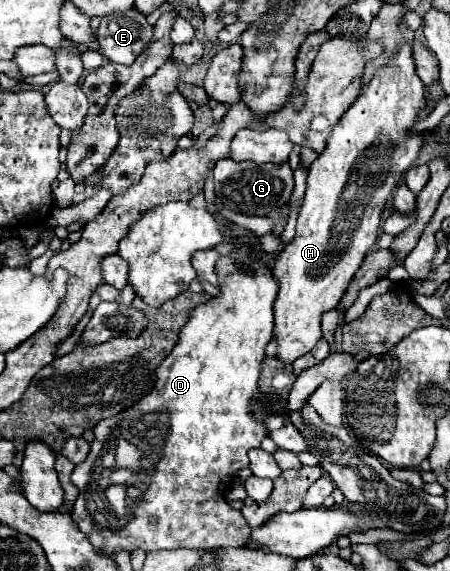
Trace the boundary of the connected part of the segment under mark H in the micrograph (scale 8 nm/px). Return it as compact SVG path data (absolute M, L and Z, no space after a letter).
M412 42L398 46L398 52L390 62L376 70L370 84L362 88L356 102L344 112L328 138L324 152L310 164L306 196L298 214L296 236L278 254L274 264L274 280L278 282L278 296L274 302L274 332L278 336L278 358L284 362L294 362L314 348L320 340L322 312L336 308L352 280L364 262L366 254L378 240L378 230L382 222L382 212L388 198L398 188L400 178L414 166L424 138L422 132L412 132L412 126L420 120L420 112L426 106L426 86L416 74Z

